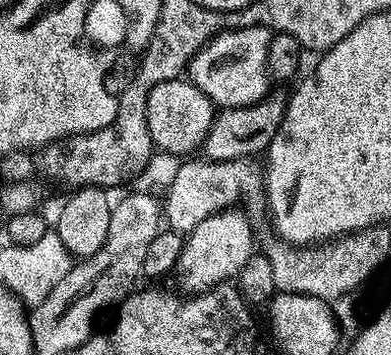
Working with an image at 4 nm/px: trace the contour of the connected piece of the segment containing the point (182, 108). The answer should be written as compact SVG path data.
M176 77L170 81L159 83L151 87L147 95L147 131L151 131L151 139L158 150L165 153L185 153L181 155L193 155L204 146L207 139L207 131L211 131L211 123L215 116L215 104L206 94L193 85L191 80Z

